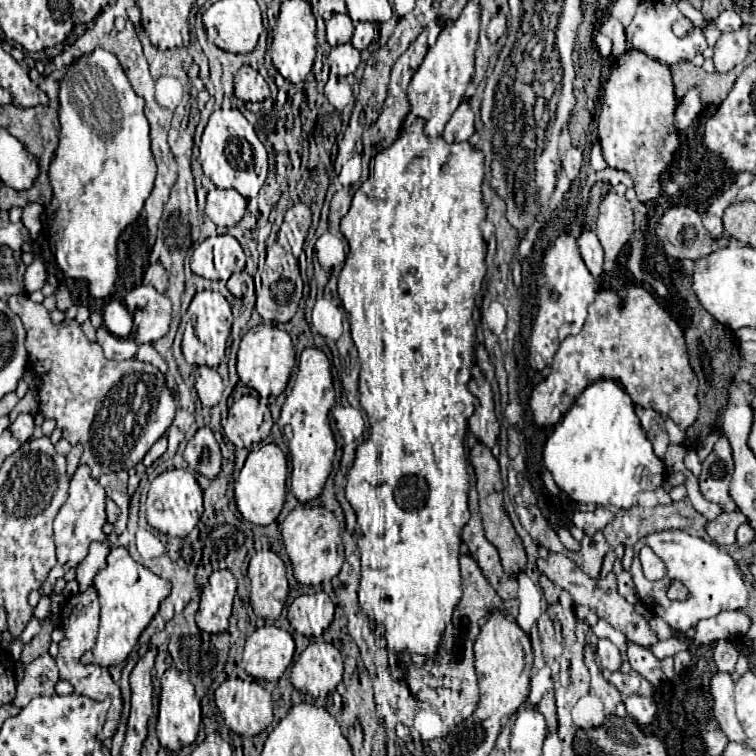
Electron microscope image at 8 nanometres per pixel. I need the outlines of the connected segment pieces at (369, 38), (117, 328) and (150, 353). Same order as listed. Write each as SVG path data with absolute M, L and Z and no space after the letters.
M361 22L361 24L355 26L351 44L353 44L357 50L363 50L363 48L367 48L367 46L373 42L373 38L375 38L373 24L365 24L365 22Z
M107 304L103 312L105 326L119 338L127 338L133 332L133 320L123 304Z
M141 344L139 350L137 350L137 354L135 354L135 358L141 360L141 362L151 362L151 364L155 364L157 368L161 368L161 372L167 372L165 360L157 354L157 350L155 350L151 344Z

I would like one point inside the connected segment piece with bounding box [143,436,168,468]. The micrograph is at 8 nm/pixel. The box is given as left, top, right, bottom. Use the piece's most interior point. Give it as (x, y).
(159, 448)

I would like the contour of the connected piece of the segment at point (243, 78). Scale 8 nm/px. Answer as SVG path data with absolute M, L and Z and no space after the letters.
M241 66L234 77L234 94L245 102L261 102L269 96L269 86L255 68Z

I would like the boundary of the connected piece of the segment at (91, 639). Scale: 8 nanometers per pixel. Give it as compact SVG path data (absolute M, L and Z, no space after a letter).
M93 586L85 592L79 592L75 596L71 596L63 610L61 610L61 628L65 632L65 638L59 642L59 654L57 654L57 668L59 668L59 676L67 682L71 682L71 686L75 688L77 694L83 694L83 696L89 696L93 700L105 700L105 698L111 698L111 706L109 706L109 712L107 712L107 722L101 730L101 738L107 740L115 734L121 719L121 691L119 686L113 682L111 674L107 667L101 667L96 664L90 664L85 666L81 662L81 656L93 648L95 644L95 638L97 638L97 628L99 628L99 600L97 592L93 592Z

